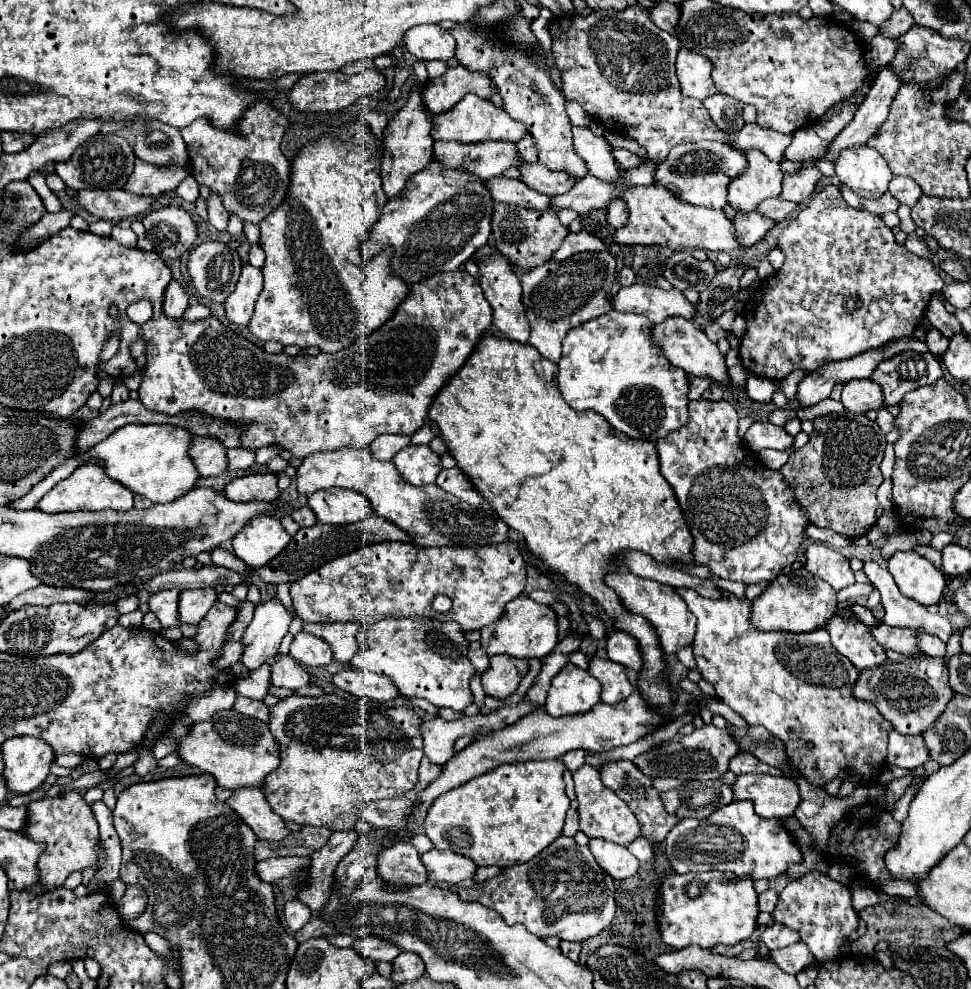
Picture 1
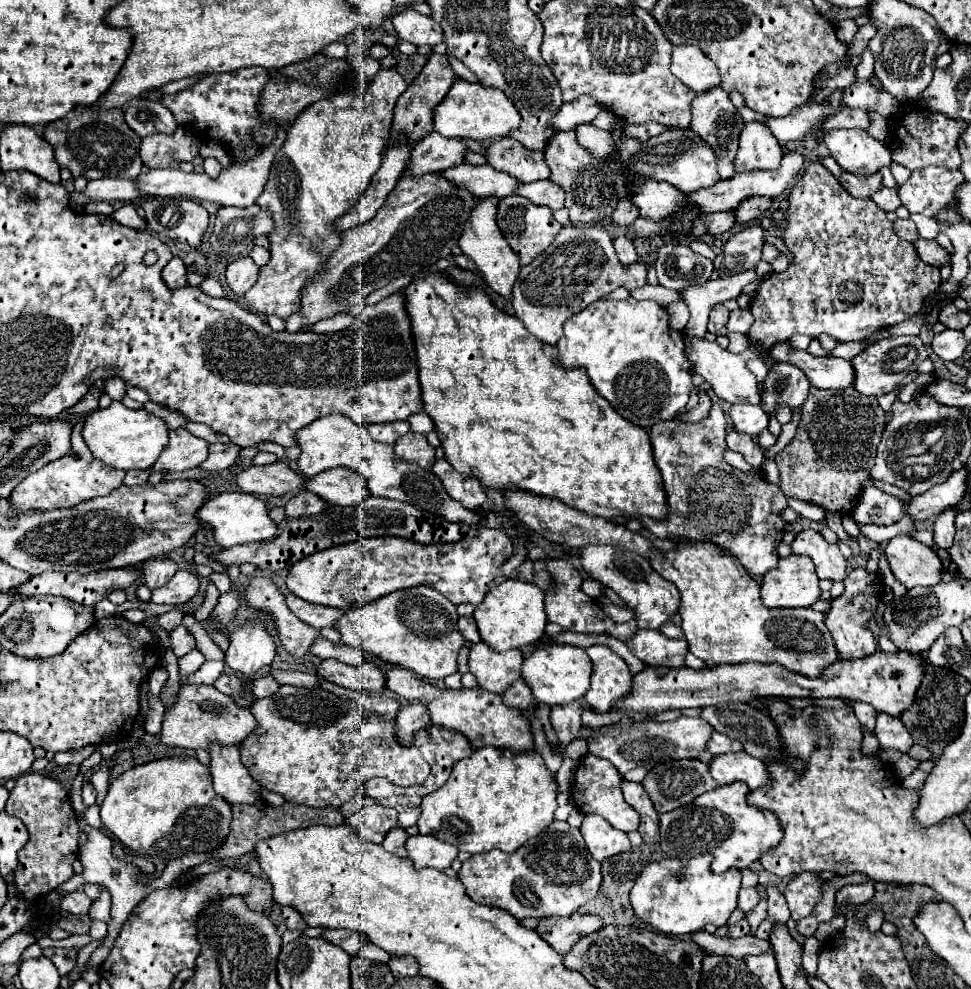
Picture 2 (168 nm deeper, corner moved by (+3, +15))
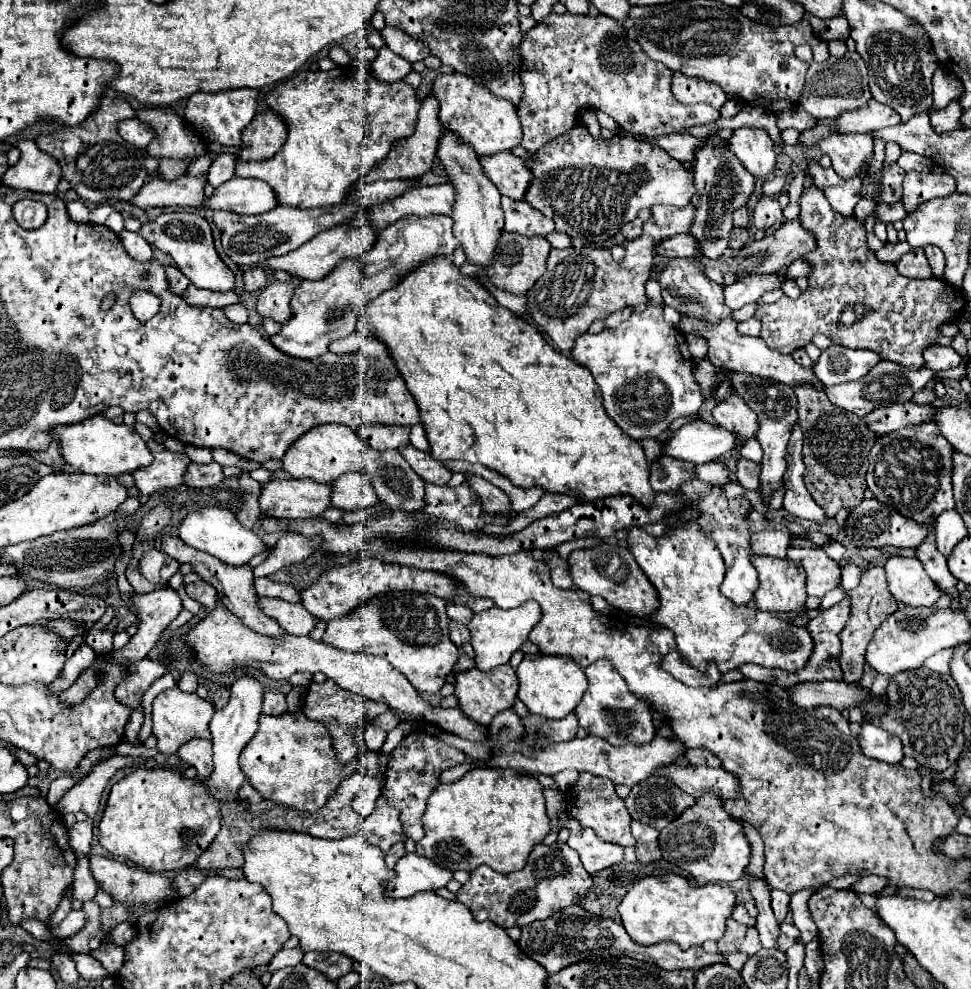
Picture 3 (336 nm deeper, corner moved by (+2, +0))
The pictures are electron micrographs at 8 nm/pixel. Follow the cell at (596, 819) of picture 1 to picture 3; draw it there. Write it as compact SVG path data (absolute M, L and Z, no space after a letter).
M581 772L577 784L567 790L567 814L577 818L581 826L593 828L595 834L607 842L613 842L625 848L635 846L631 828L629 828L631 816L625 808L625 802L617 796L615 784L609 780L601 780L599 776L593 776L589 772Z

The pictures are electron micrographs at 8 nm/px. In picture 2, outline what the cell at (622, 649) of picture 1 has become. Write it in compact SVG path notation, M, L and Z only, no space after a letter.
M640 629L632 641L626 641L628 649L648 665L684 667L688 645L684 639L668 639L660 631Z

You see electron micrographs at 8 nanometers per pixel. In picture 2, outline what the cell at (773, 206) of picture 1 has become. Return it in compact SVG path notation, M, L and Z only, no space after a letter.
M750 197L744 199L736 209L734 209L734 225L740 227L744 223L750 223L754 219L758 219L762 213L766 213L770 209L772 201L768 197Z

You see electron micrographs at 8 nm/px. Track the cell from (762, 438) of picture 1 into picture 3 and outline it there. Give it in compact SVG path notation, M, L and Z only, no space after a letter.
M695 420L681 426L665 444L663 454L705 464L729 454L737 448L737 434L721 428L719 424L709 424L705 420Z

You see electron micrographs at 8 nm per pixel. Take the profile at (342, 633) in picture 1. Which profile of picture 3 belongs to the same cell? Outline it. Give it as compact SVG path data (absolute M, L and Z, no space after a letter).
M259 598L259 606L269 618L275 618L293 636L309 636L317 624L315 616L311 616L301 604L279 598Z

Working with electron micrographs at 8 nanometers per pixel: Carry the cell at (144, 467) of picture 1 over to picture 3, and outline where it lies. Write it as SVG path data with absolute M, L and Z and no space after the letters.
M91 416L79 424L55 428L53 434L61 440L61 456L65 462L85 474L105 474L117 478L121 474L131 474L137 468L147 468L147 464L153 460L147 442L137 434L133 426L113 424L103 416Z

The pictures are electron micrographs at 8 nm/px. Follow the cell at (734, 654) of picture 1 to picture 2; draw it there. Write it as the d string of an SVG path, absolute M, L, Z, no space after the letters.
M678 541L674 551L650 553L656 573L672 581L680 591L682 633L690 653L708 667L722 663L780 663L788 671L806 677L820 673L838 659L832 635L824 625L824 613L806 609L768 609L760 601L758 583L724 553L718 545L700 541Z

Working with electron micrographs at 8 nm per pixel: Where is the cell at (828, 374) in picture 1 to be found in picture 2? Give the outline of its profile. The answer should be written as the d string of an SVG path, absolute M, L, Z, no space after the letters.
M776 363L768 369L766 379L762 381L762 409L768 417L776 415L776 411L786 405L796 409L804 403L808 395L808 381L804 381L804 373L788 363Z

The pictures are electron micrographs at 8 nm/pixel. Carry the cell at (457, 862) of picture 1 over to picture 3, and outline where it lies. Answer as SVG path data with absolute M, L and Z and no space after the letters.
M405 854L395 866L395 880L387 884L387 894L393 898L407 898L425 890L439 890L451 878L449 868L437 868L427 856Z

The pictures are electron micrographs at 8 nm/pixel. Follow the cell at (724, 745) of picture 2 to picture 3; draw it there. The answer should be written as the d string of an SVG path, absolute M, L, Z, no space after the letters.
M695 748L695 750L689 750L687 754L687 760L695 766L721 766L721 760L713 758L713 754L707 750L707 748Z

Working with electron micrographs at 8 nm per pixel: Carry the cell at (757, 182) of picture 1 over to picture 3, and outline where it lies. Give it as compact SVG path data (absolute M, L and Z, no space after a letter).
M737 128L729 140L729 148L755 178L765 180L775 170L777 156L773 150L773 140L765 130Z

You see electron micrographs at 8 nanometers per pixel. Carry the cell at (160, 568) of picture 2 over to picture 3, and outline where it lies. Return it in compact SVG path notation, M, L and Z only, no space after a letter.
M155 548L145 552L139 566L139 572L143 574L143 578L147 578L155 586L165 586L177 570L179 570L179 562Z

